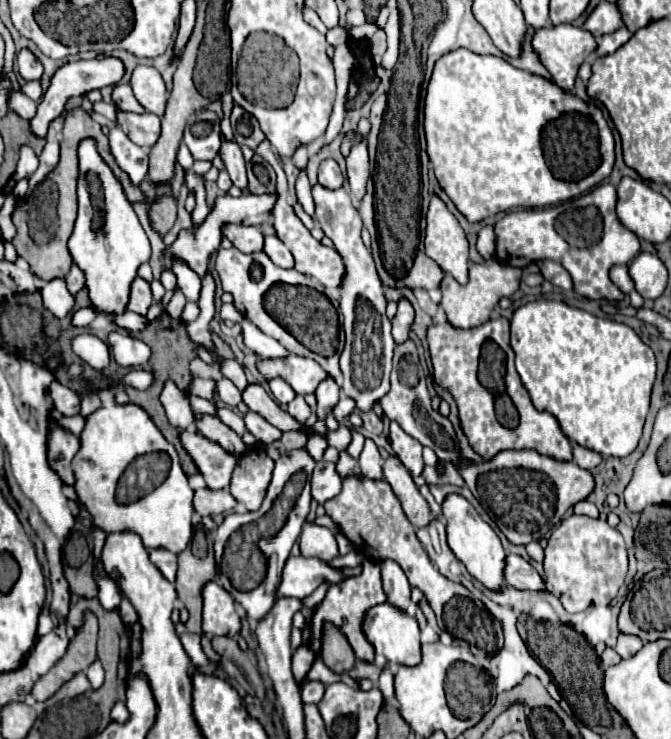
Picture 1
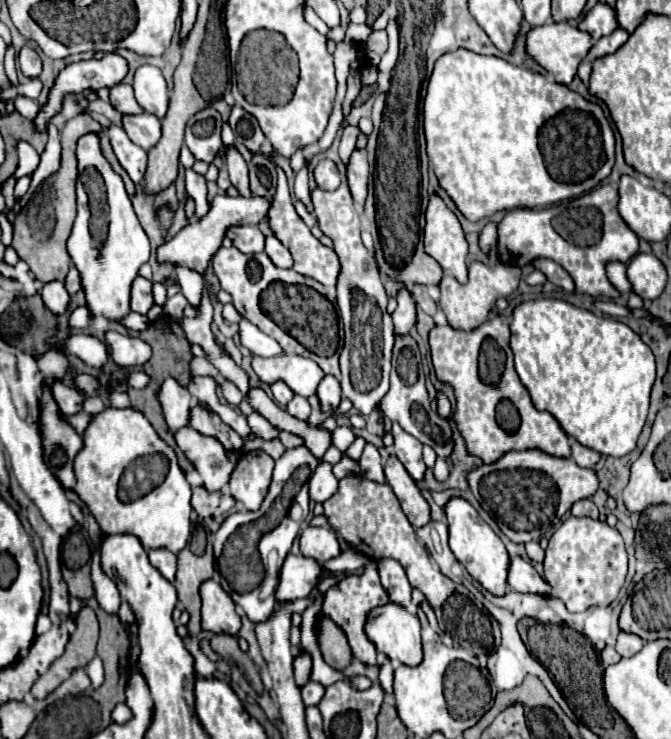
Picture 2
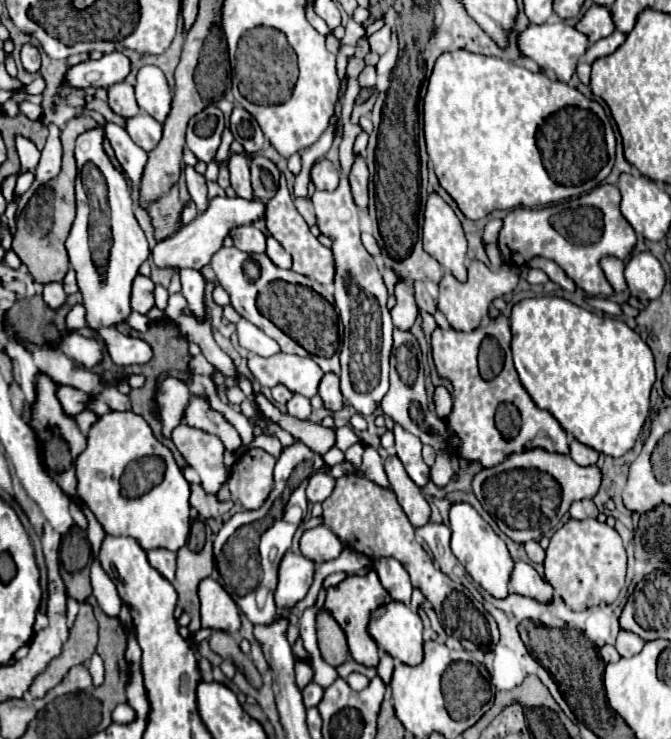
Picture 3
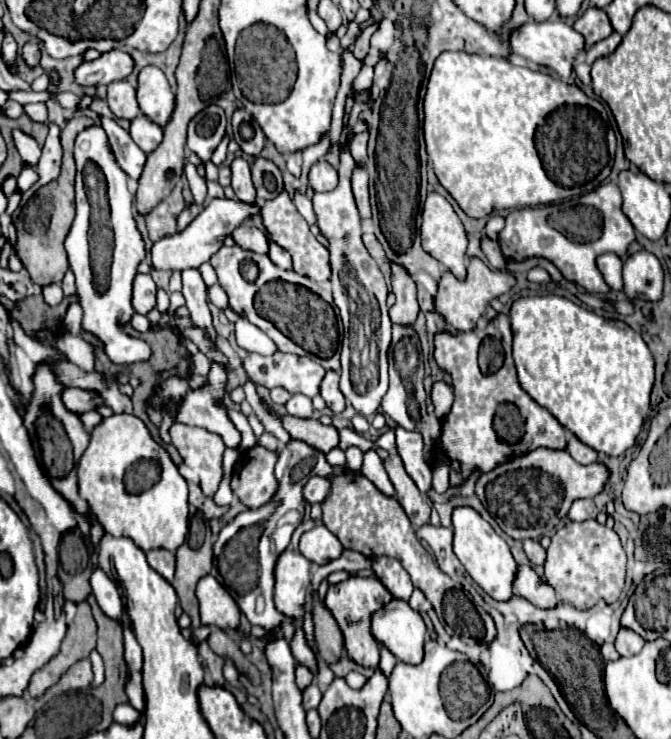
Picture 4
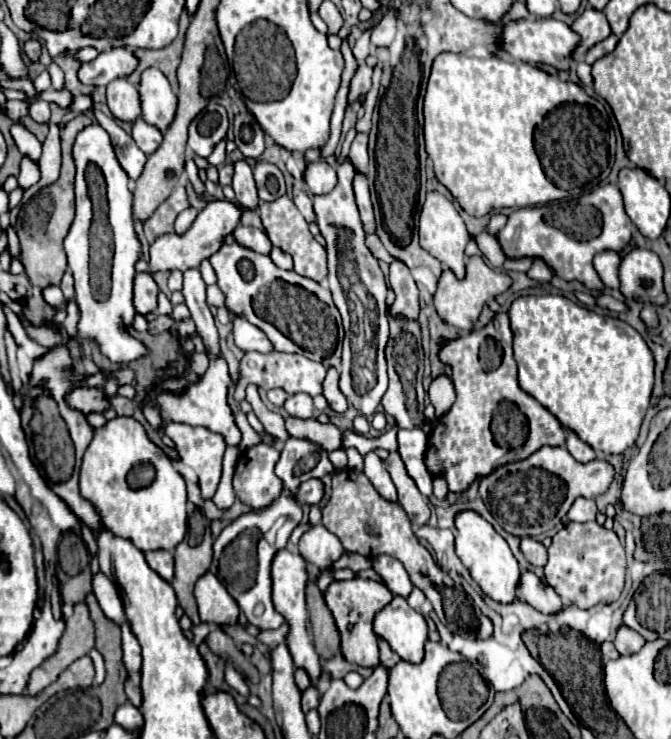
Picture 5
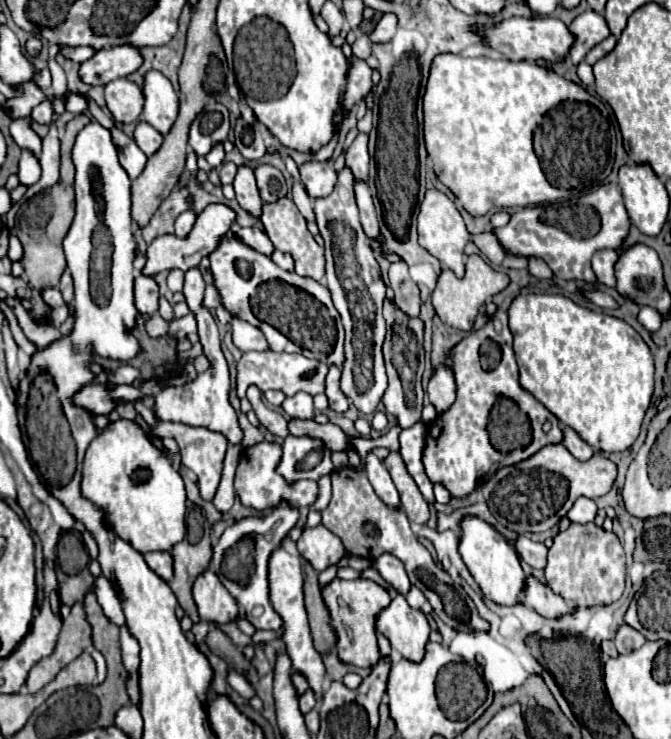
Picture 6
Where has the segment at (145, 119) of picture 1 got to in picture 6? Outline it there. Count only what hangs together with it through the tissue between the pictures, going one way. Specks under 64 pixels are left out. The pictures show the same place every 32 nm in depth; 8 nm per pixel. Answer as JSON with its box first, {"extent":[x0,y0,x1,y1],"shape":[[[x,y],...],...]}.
{"extent":[134,120,162,156],"shape":[[[140,120],[134,130],[134,140],[146,156],[152,156],[162,144],[162,134],[156,132],[156,128],[152,128],[150,124],[144,124],[144,120]]]}

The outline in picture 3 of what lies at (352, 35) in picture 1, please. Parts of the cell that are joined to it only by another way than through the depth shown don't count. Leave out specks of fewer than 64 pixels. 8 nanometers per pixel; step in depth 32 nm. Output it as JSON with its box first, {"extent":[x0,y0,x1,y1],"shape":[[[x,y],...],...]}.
{"extent":[340,19,366,44],"shape":[[[350,19],[345,27],[345,35],[340,41],[341,44],[355,44],[360,39],[364,38],[366,29],[363,25],[355,23]]]}

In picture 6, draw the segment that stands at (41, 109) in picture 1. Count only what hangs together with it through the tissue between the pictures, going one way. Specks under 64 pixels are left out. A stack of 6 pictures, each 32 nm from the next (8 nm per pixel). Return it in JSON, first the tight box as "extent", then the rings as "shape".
{"extent":[80,46,142,86],"shape":[[[114,46],[100,50],[88,62],[80,66],[80,78],[90,86],[106,86],[116,78],[130,76],[142,64],[142,56],[132,46]]]}

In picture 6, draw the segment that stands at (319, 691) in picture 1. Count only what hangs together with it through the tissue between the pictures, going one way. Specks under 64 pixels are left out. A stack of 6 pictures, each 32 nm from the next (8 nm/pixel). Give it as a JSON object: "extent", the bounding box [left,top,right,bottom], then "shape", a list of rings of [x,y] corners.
{"extent":[300,688,318,714],"shape":[[[308,688],[308,690],[300,696],[300,712],[306,714],[306,712],[310,712],[312,708],[316,708],[316,704],[318,704],[318,702],[316,702],[316,694]]]}

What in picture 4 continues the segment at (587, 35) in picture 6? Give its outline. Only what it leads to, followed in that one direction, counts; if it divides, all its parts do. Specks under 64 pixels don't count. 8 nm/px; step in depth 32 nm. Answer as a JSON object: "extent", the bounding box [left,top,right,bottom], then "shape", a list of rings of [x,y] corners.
{"extent":[574,6,614,48],"shape":[[[592,6],[576,20],[574,28],[576,28],[576,32],[580,32],[586,38],[586,48],[614,32],[612,24],[608,20],[608,14],[600,8],[592,8]]]}

